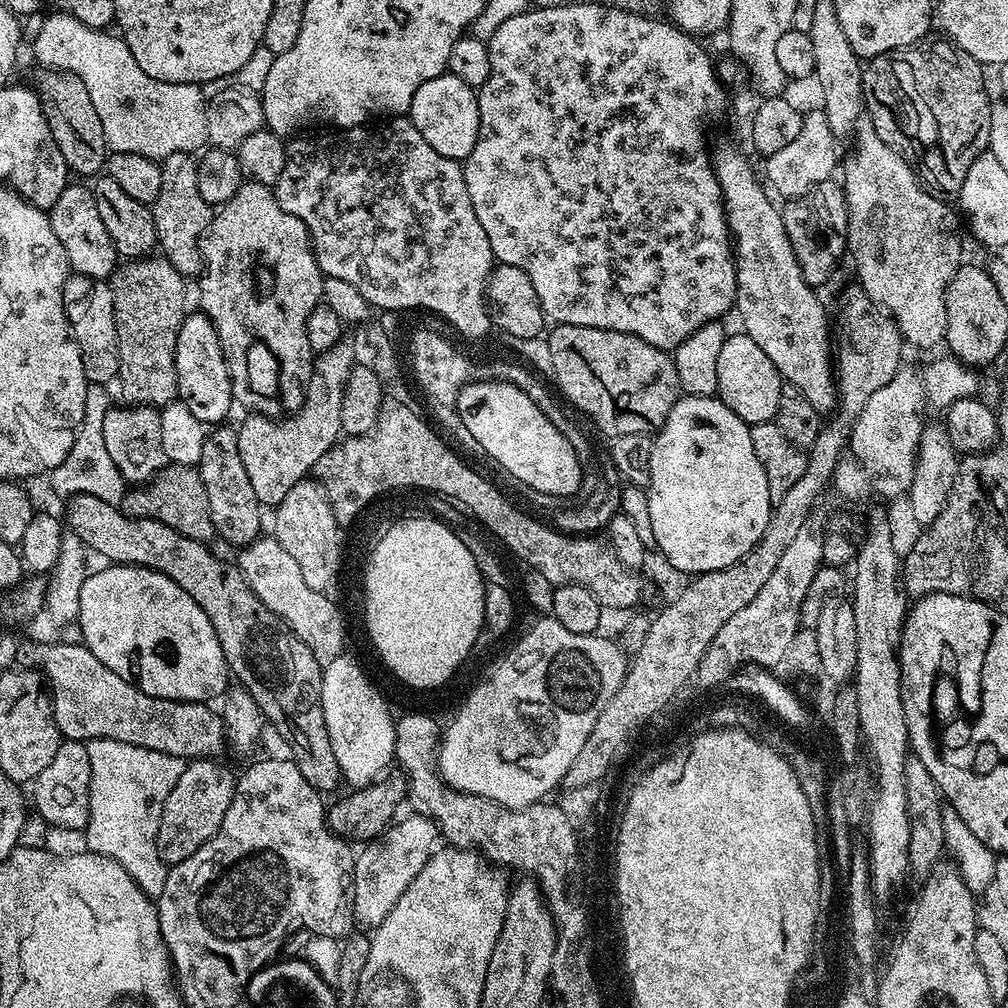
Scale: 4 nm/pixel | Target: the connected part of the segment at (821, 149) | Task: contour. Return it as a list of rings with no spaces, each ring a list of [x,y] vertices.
[[[805,111],[802,130],[798,130],[798,138],[794,138],[794,142],[790,142],[784,149],[778,150],[778,154],[767,157],[769,180],[767,183],[770,188],[770,183],[772,183],[771,191],[777,197],[780,195],[784,196],[783,198],[795,198],[814,190],[814,186],[818,186],[818,182],[833,179],[832,171],[835,168],[837,171],[838,168],[836,144],[838,144],[838,138],[834,134],[834,130],[830,130],[830,122],[826,120],[824,111]]]

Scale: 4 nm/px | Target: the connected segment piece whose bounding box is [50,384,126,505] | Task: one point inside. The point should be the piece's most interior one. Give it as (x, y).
(88, 469)

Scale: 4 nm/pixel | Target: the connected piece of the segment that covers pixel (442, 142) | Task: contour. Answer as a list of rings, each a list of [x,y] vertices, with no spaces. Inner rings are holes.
[[[451,74],[435,76],[430,78],[430,82],[422,82],[422,86],[418,86],[410,119],[418,134],[422,134],[422,138],[426,138],[426,142],[430,142],[438,154],[463,162],[474,150],[480,129],[476,93],[477,89],[466,86],[462,78]]]

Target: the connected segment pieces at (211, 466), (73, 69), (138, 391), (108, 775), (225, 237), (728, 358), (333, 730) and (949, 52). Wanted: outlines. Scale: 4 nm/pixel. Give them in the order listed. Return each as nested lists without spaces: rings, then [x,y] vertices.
[[[216,426],[205,435],[202,458],[199,462],[202,486],[210,498],[210,518],[216,527],[216,536],[228,544],[247,546],[260,539],[260,499],[250,486],[246,466],[242,466],[242,454],[238,454],[238,431],[235,427]]]
[[[57,10],[53,16],[45,18],[44,25],[36,32],[36,41],[32,44],[32,52],[37,60],[35,63],[45,68],[55,68],[58,72],[69,72],[84,83],[90,94],[90,102],[94,102],[94,110],[98,110],[98,118],[102,118],[102,134],[112,152],[142,154],[159,162],[175,152],[195,153],[203,149],[208,144],[208,110],[206,96],[200,93],[203,91],[195,84],[171,84],[150,78],[150,74],[146,74],[142,66],[134,62],[134,54],[130,54],[130,46],[126,46],[123,36],[111,36],[110,33],[86,26],[78,22],[78,18]]]
[[[132,258],[121,263],[110,277],[118,330],[120,375],[118,385],[129,405],[157,410],[177,399],[176,347],[178,330],[186,315],[186,278],[163,258]]]
[[[89,740],[84,744],[86,754],[90,758],[90,810],[88,811],[88,827],[83,829],[82,836],[87,851],[97,852],[106,858],[114,858],[134,878],[134,882],[147,896],[159,898],[162,886],[166,886],[169,865],[158,854],[156,839],[158,826],[162,818],[162,806],[166,806],[166,798],[170,798],[170,790],[174,790],[174,782],[182,774],[185,761],[177,756],[162,754],[158,750],[146,750],[142,746],[130,746],[117,740]]]
[[[249,180],[241,183],[238,194],[234,194],[234,198],[230,198],[215,209],[213,218],[208,224],[208,230],[204,234],[202,251],[204,253],[204,270],[198,280],[200,283],[198,308],[210,318],[210,322],[220,339],[222,354],[226,358],[226,366],[232,383],[233,401],[239,407],[241,404],[242,407],[248,408],[244,410],[252,414],[273,418],[291,416],[293,412],[304,405],[304,398],[308,394],[308,383],[314,367],[314,345],[308,340],[308,319],[315,308],[321,307],[324,299],[324,276],[320,271],[316,256],[312,252],[312,239],[302,222],[302,218],[294,218],[294,214],[286,214],[286,210],[282,210],[282,206],[278,206],[278,198],[273,185],[259,184]]]
[[[747,334],[729,335],[718,353],[718,396],[724,405],[751,426],[775,421],[782,377],[765,352]]]
[[[345,654],[323,669],[322,698],[324,725],[338,761],[341,779],[353,789],[375,783],[395,759],[396,718],[383,696],[368,680],[357,662]]]
[[[929,39],[927,42],[912,44],[909,48],[899,48],[893,52],[887,52],[881,56],[871,57],[863,65],[862,68],[862,86],[864,87],[864,106],[866,115],[874,122],[874,130],[878,130],[878,138],[882,138],[882,142],[886,142],[895,152],[901,152],[916,170],[917,176],[929,189],[935,190],[937,193],[952,192],[959,194],[962,190],[962,184],[966,179],[966,172],[970,166],[974,165],[976,159],[980,155],[989,151],[988,143],[990,142],[990,114],[992,100],[988,96],[988,88],[984,85],[985,69],[974,58],[970,58],[970,54],[966,54],[961,48],[957,48],[955,44],[947,39],[940,40]]]

